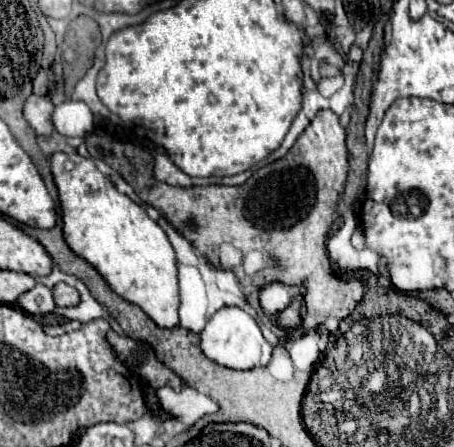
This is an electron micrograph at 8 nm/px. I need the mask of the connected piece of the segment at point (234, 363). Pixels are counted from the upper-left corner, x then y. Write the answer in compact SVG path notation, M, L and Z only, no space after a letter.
M221 307L219 311L215 311L205 329L201 331L201 351L215 363L223 365L223 367L229 367L229 369L253 369L257 367L259 363L261 365L267 365L269 361L269 355L271 355L271 343L267 341L267 347L263 345L263 335L261 335L261 329L257 325L257 321L245 313L241 307Z

